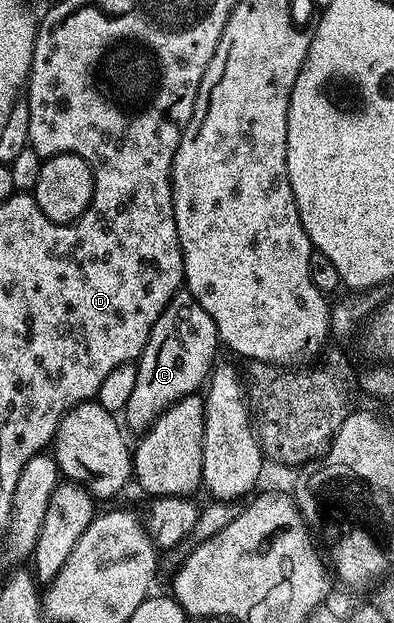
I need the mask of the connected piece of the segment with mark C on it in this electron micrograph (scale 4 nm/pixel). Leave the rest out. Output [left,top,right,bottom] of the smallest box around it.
[124,290,219,432]

